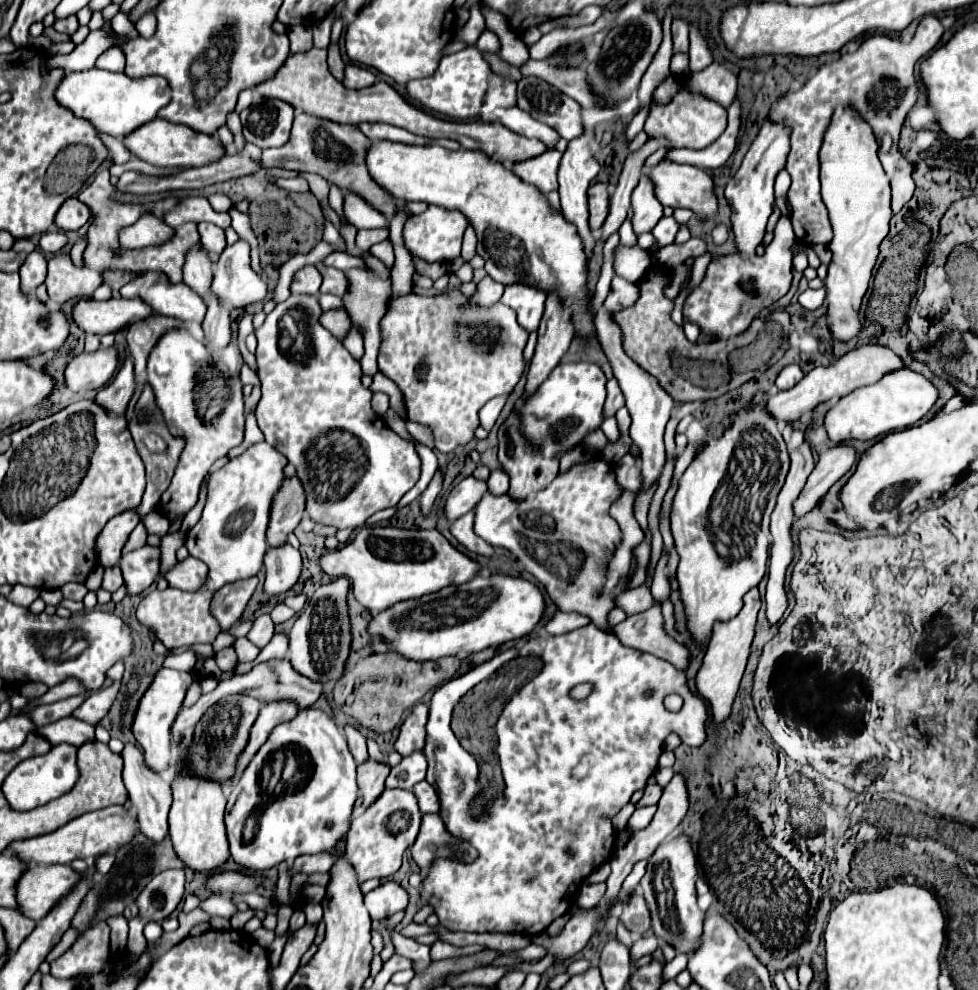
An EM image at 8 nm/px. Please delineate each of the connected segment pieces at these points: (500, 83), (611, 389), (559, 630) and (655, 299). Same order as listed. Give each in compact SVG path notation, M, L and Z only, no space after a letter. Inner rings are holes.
M493 74L489 80L489 90L485 96L485 104L481 108L483 122L499 122L497 112L509 106L517 106L517 84Z
M611 378L607 382L607 400L605 400L605 416L615 416L619 408L625 406L625 398L617 386L617 380Z
M555 612L547 622L545 622L545 630L549 634L565 634L571 632L575 628L587 626L589 618L581 616L581 614L573 614L573 612Z
M651 267L649 272L637 282L640 296L627 310L613 314L613 320L623 330L625 340L625 352L641 364L651 376L655 376L661 386L673 396L675 402L695 402L695 400L713 400L721 394L741 386L745 380L753 378L751 372L735 372L729 364L735 354L729 354L727 350L721 350L727 346L727 342L709 342L709 344L691 344L683 328L675 326L671 322L671 310L673 302L664 295L664 287L669 283L669 273L665 267ZM649 340L659 342L649 342ZM679 358L681 362L677 362Z

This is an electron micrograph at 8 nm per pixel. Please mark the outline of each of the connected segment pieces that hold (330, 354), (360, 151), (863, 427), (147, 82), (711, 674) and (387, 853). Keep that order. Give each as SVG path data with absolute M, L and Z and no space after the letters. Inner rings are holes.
M291 294L285 302L277 304L275 310L273 310L271 314L267 314L263 326L255 332L255 334L257 334L257 354L255 354L255 356L257 356L257 376L259 376L259 380L261 380L261 390L263 390L263 396L261 396L259 404L257 404L255 416L257 416L257 424L259 424L261 432L265 434L265 440L267 440L275 450L279 450L283 456L287 456L289 464L293 464L293 466L297 468L297 478L301 480L301 486L305 488L305 496L307 496L305 512L309 514L309 518L311 518L315 524L337 526L339 530L343 530L343 528L349 528L349 526L363 526L365 520L367 520L371 514L383 510L383 508L395 506L395 504L403 498L403 494L405 494L407 490L411 490L411 488L415 486L415 482L419 480L419 456L417 456L417 452L415 452L415 448L413 448L411 442L399 438L399 436L387 426L387 422L385 422L381 416L377 416L377 414L373 412L373 408L371 408L371 390L369 390L369 388L363 388L363 384L361 384L361 376L363 376L361 366L359 366L357 360L347 352L347 348L345 348L329 330L325 330L325 328L321 326L321 322L319 322L319 316L321 316L321 314L323 314L323 310L321 310L321 306L319 306L317 296L301 296L301 294L297 296L297 294ZM331 430L345 430L345 432L353 434L355 438L359 438L359 442L329 442L329 438L327 438L327 442L325 442L323 436L329 436Z
M297 112L293 120L291 138L283 148L269 148L263 150L261 162L263 166L277 166L287 170L305 170L315 172L323 176L327 182L337 184L341 190L357 192L363 200L367 200L371 206L375 206L379 212L383 212L387 218L391 218L401 204L399 200L391 198L381 186L377 186L365 166L365 152L369 146L369 138L359 130L357 124L337 124L325 118L309 116L305 112Z
M901 368L897 372L887 372L877 384L857 388L849 396L841 398L825 414L823 426L833 444L845 444L849 440L873 440L881 434L913 426L929 412L935 400L937 390L927 378L909 368Z
M99 68L83 70L83 72L69 72L63 76L61 84L57 86L55 100L69 108L69 112L77 114L83 120L89 120L99 132L111 134L115 138L127 136L141 124L153 120L157 112L169 104L171 90L169 84L161 76L147 76L139 80L131 80L125 74L107 72Z
M751 588L745 594L743 608L735 616L735 620L717 622L713 626L709 648L707 648L707 654L703 658L703 666L697 674L697 690L709 702L715 722L723 722L731 712L731 704L733 704L735 694L739 690L739 682L741 682L741 676L743 676L743 670L745 670L745 664L749 658L749 648L751 648L751 642L755 636L755 620L757 620L759 608L761 608L759 590Z
M385 790L375 804L371 804L361 816L353 818L351 830L347 834L347 856L353 864L359 882L369 878L387 878L395 874L401 866L403 852L415 842L419 832L421 812L417 806L417 798L411 790Z

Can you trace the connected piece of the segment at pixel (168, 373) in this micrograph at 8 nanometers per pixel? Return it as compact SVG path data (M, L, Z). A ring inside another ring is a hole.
M171 328L171 330L167 330L159 340L157 340L157 344L153 346L153 350L151 350L151 354L149 354L149 358L147 358L147 374L149 374L149 384L151 384L151 388L153 388L153 392L155 392L155 398L157 398L157 406L163 410L163 416L165 416L165 422L167 422L167 428L171 430L171 434L173 436L183 436L185 440L187 440L187 444L185 444L185 448L183 448L183 452L181 452L181 456L179 456L179 464L177 464L177 468L175 468L175 476L173 476L173 480L171 480L171 486L167 488L167 492L161 496L161 500L159 500L159 510L173 522L179 514L187 514L195 504L197 504L197 494L199 494L199 486L201 486L201 482L203 482L203 478L205 478L205 474L207 474L207 470L211 468L211 464L217 460L217 458L221 458L221 456L227 456L227 452L231 450L231 448L235 448L235 446L239 446L241 442L243 442L243 426L245 426L245 420L243 420L243 394L241 394L241 384L239 384L239 378L225 378L217 368L209 368L209 372L205 372L205 376L203 376L203 368L205 366L209 366L209 352L205 350L205 346L203 346L203 342L201 340L197 340L187 328ZM197 384L201 384L199 388L197 388ZM193 388L197 388L197 394L195 394L195 404L197 404L197 412L193 412ZM209 408L213 408L211 412L217 412L217 414L211 414L209 412ZM199 416L203 416L205 420L213 420L215 416L217 416L217 420L213 420L213 424L204 424L203 419Z

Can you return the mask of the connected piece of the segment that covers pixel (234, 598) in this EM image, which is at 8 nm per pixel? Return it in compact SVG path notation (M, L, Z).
M253 576L249 580L239 580L237 584L227 584L225 588L213 594L209 610L213 612L215 620L221 624L221 630L231 628L239 620L255 588L257 588L257 578Z

